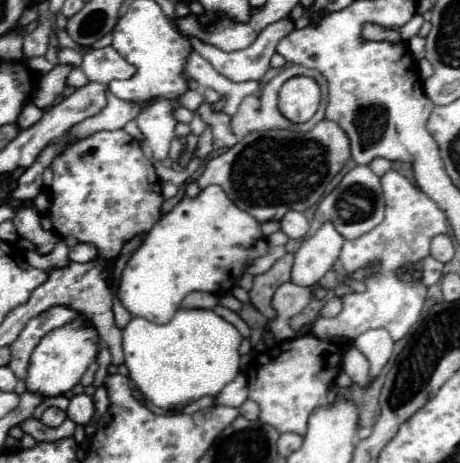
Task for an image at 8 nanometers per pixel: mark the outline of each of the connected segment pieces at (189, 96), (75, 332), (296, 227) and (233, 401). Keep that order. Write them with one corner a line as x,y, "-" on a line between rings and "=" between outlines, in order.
190,88
184,94
178,96
178,104
184,106
184,108
188,108
188,110
192,110
192,112
198,110
202,102
204,102
204,96
200,92
196,92
196,90
190,90
=
78,316
78,318
70,320
68,324
48,332
32,352
28,378
26,378
28,390
38,392
44,398
60,396
60,394
72,390
80,382
80,378
88,370
88,366
94,362
98,348
100,348
98,330
86,316
=
288,212
288,216
282,218
282,232
288,234
288,238
304,238
310,230
310,222
302,212
=
238,374
236,380
232,380
232,382
214,398
214,404
238,408
238,406
242,406
242,402
244,402
246,398
248,398
248,382
246,382
246,376
244,376
244,374

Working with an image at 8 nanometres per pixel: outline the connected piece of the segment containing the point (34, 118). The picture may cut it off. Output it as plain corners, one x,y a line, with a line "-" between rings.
26,104
26,106
22,108
22,114
18,116
18,122
16,122
16,124
18,124
18,128
22,128
22,130
24,130
24,128
30,128
32,124
36,124
36,122
42,118
42,114
44,114
44,112
42,112
40,108
36,108
34,104

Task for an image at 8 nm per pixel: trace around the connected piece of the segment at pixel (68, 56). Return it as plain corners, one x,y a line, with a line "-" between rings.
58,48
58,58
62,64
74,64
80,66
82,52
80,50
70,50
70,48

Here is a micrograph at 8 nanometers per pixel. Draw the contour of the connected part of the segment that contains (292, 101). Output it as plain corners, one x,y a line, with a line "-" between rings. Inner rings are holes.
294,76
280,88
280,112
292,122
310,120
320,106
320,86
310,76

